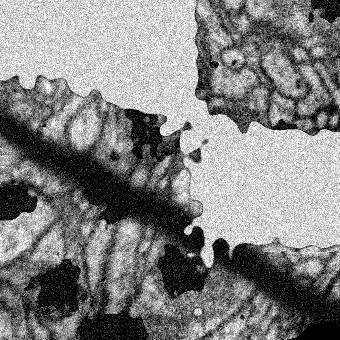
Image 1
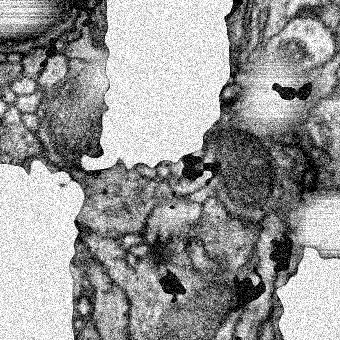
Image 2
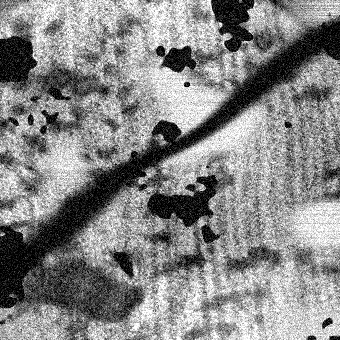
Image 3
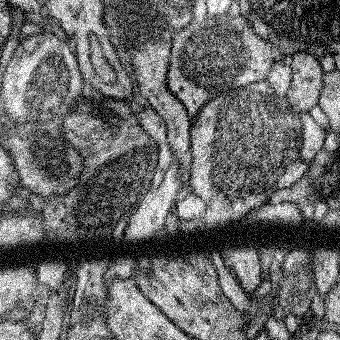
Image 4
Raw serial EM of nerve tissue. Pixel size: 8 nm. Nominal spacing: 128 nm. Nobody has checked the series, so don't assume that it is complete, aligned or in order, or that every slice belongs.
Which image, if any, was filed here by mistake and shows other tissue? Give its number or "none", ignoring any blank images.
3

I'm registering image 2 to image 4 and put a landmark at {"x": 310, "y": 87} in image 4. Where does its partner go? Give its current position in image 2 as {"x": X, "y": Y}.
{"x": 33, "y": 74}

